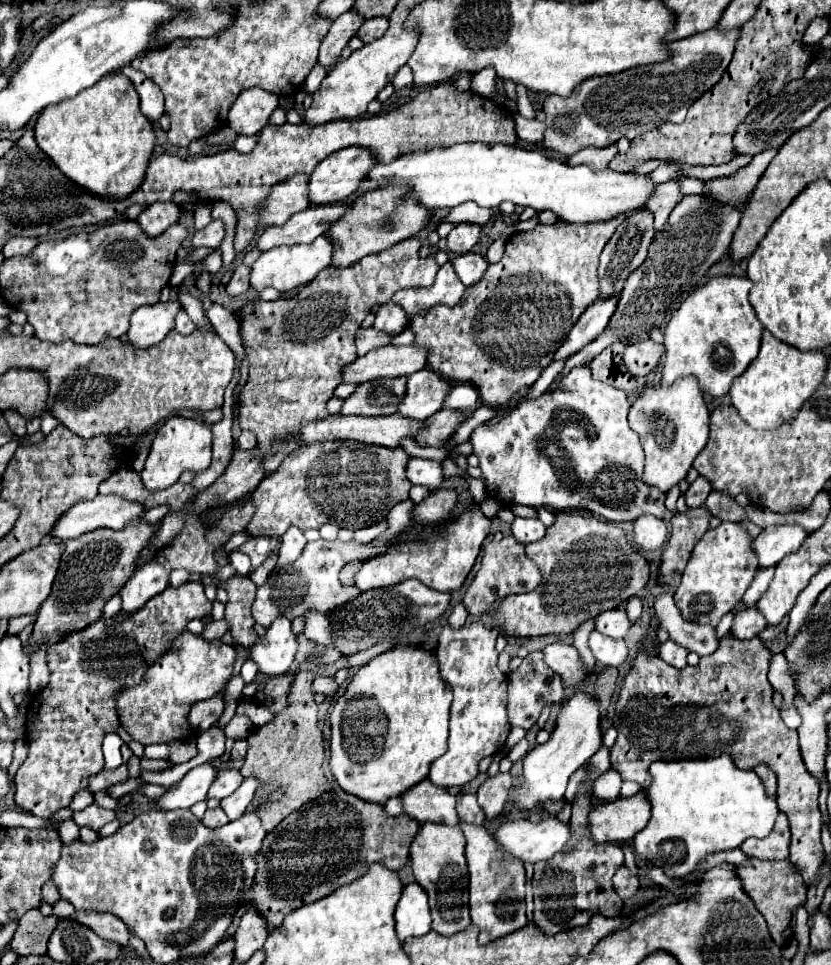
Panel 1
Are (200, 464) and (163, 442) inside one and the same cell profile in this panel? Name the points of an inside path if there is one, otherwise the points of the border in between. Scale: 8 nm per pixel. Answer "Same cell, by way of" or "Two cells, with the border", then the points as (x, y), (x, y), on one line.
Same cell, by way of (182, 447)

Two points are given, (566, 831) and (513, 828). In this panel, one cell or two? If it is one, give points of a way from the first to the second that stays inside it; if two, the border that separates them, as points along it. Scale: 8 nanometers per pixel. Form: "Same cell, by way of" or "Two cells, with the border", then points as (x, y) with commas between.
Same cell, by way of (549, 836)

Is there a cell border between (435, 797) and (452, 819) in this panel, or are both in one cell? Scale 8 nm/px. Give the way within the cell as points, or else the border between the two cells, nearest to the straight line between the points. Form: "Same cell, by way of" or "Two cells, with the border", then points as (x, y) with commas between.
Same cell, by way of (443, 808)

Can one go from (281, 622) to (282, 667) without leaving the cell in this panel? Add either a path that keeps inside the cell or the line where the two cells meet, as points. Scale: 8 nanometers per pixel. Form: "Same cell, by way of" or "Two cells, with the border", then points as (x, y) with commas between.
Same cell, by way of (278, 650), (281, 666)

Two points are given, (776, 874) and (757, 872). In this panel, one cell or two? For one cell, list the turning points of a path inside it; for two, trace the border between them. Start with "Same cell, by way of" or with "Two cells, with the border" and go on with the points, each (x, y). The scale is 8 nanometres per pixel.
Same cell, by way of (767, 873)

